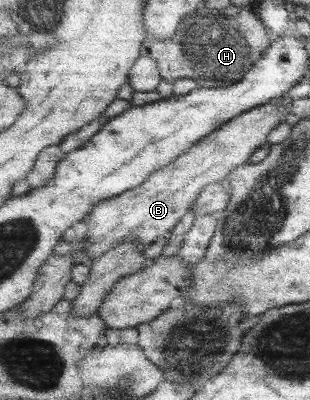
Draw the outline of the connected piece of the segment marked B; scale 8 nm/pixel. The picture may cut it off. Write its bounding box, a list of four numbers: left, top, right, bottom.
[85,97,290,260]

